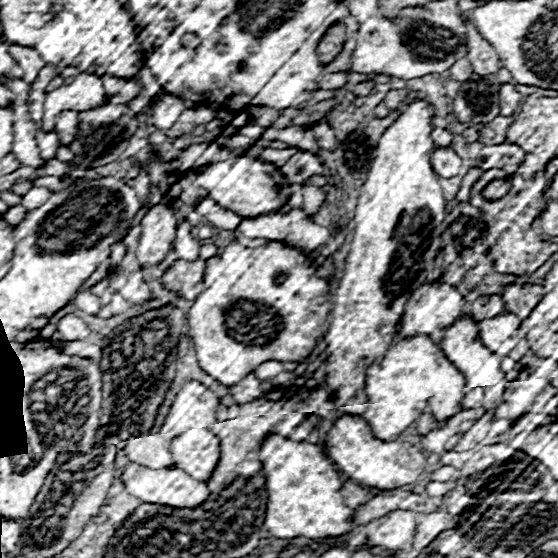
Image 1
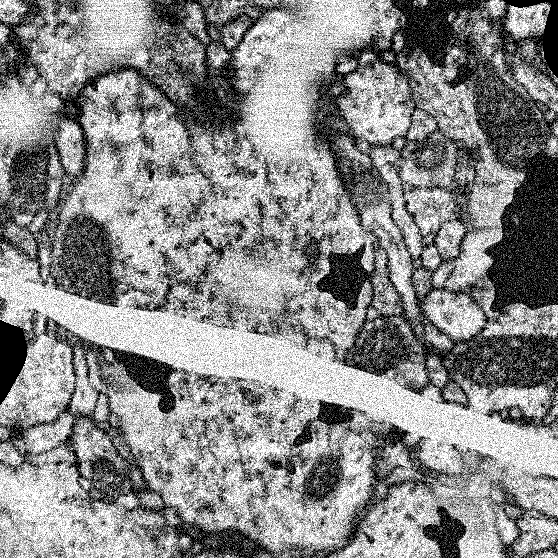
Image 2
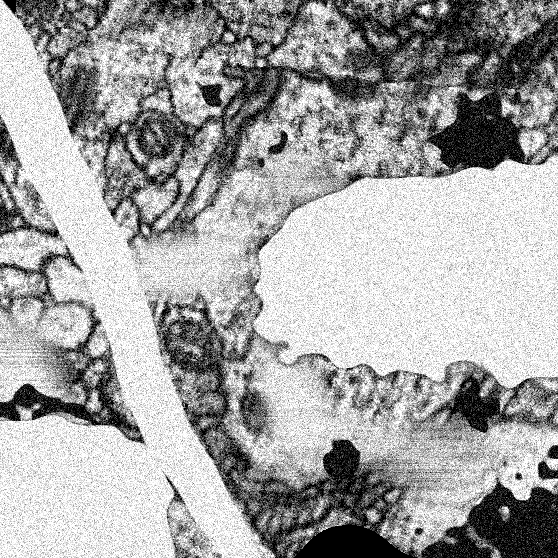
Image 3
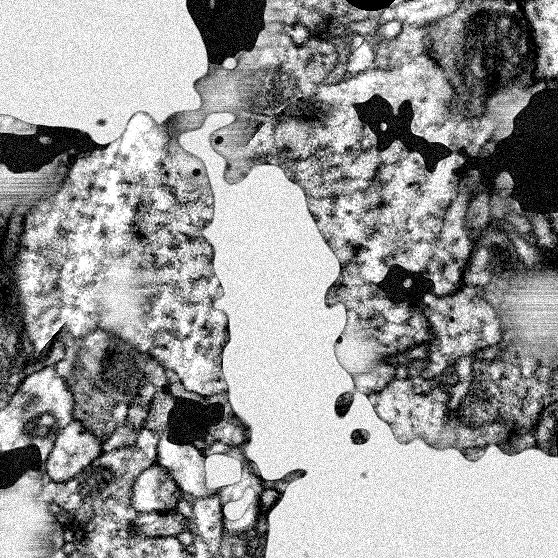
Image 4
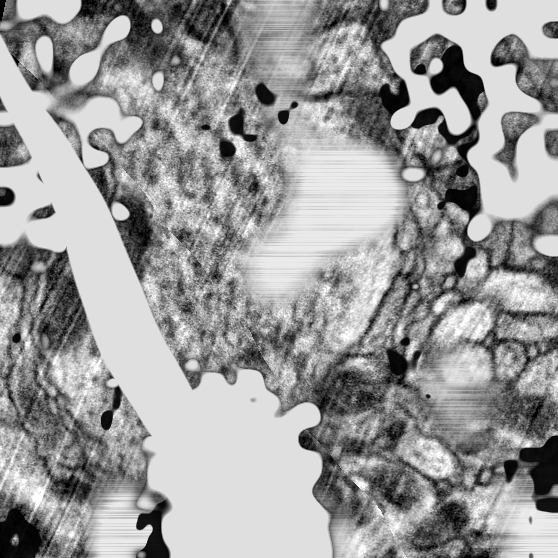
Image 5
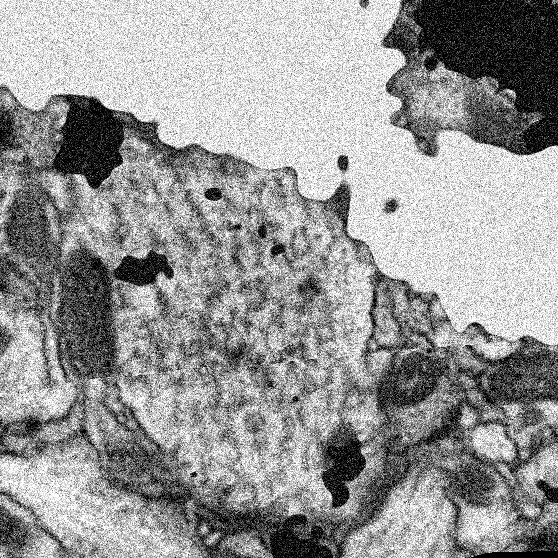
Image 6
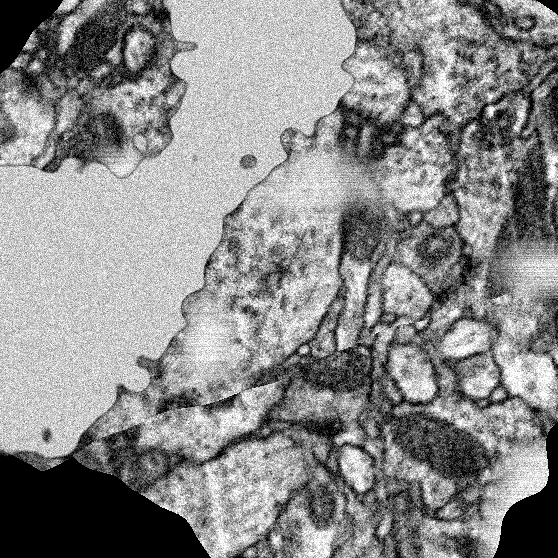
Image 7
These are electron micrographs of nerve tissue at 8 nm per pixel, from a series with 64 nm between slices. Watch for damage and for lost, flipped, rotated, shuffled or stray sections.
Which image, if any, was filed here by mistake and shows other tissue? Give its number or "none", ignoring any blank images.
1

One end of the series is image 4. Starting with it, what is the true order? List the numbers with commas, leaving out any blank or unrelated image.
4, 5, 3, 6, 2, 7

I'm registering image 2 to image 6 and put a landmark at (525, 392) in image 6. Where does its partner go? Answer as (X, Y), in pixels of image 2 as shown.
(486, 374)

